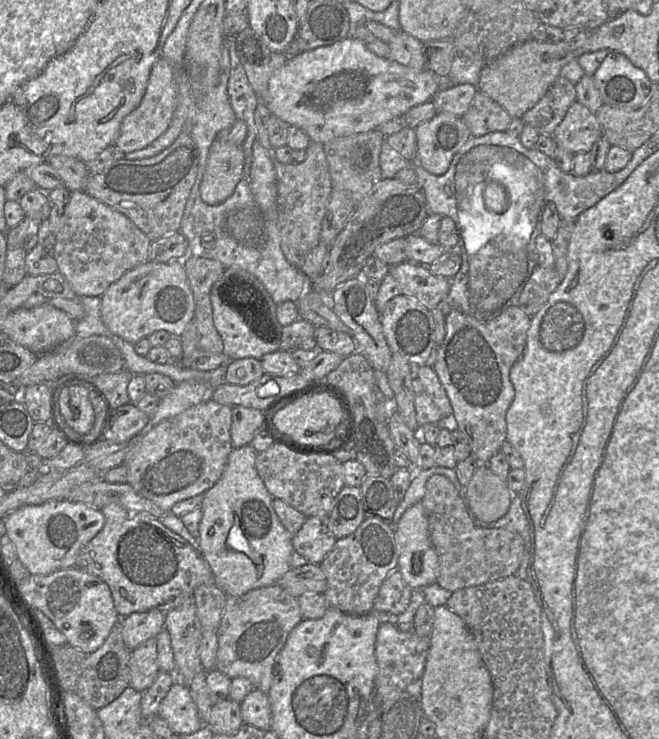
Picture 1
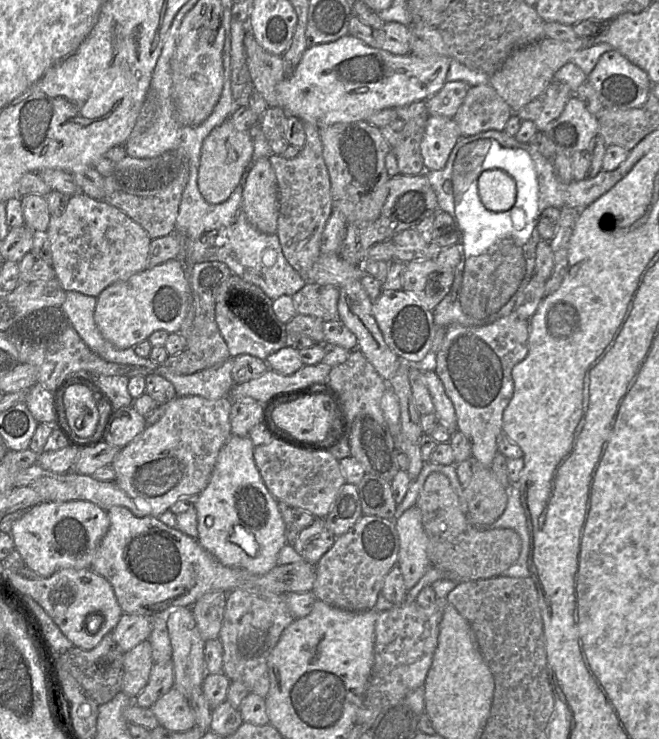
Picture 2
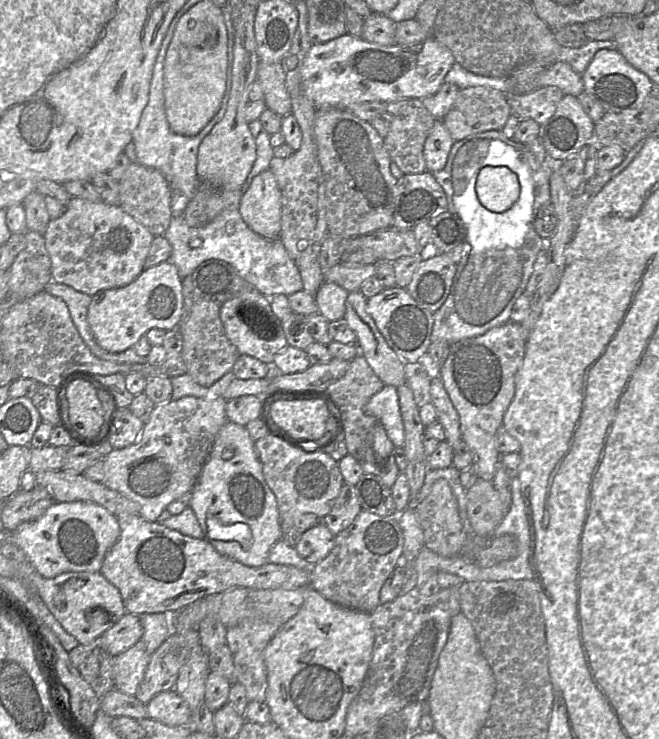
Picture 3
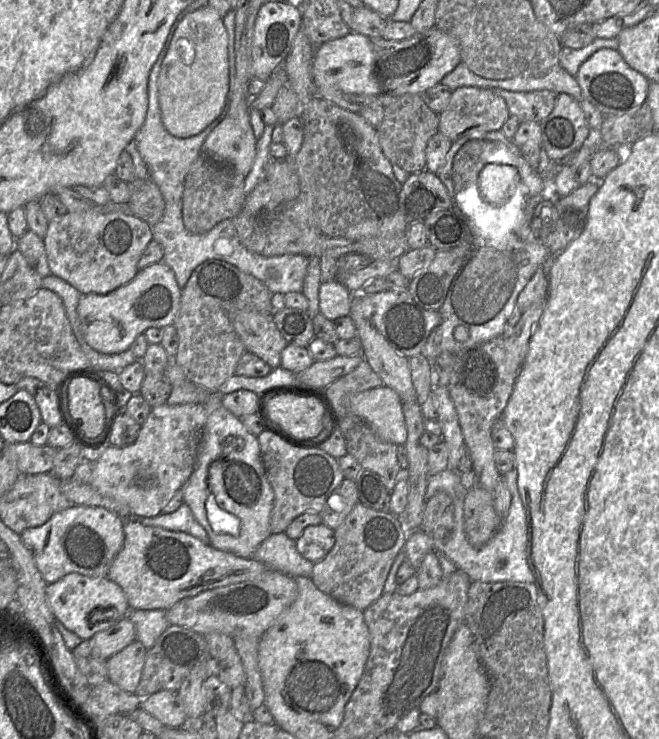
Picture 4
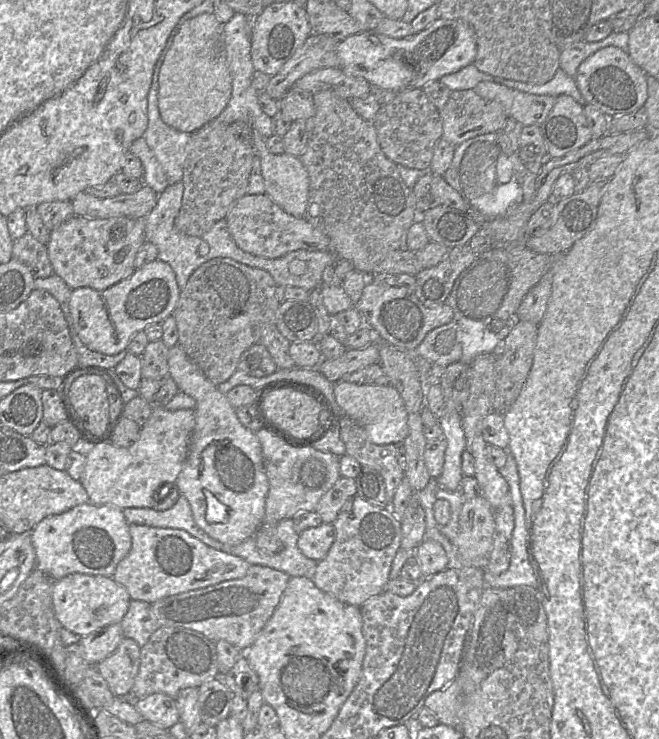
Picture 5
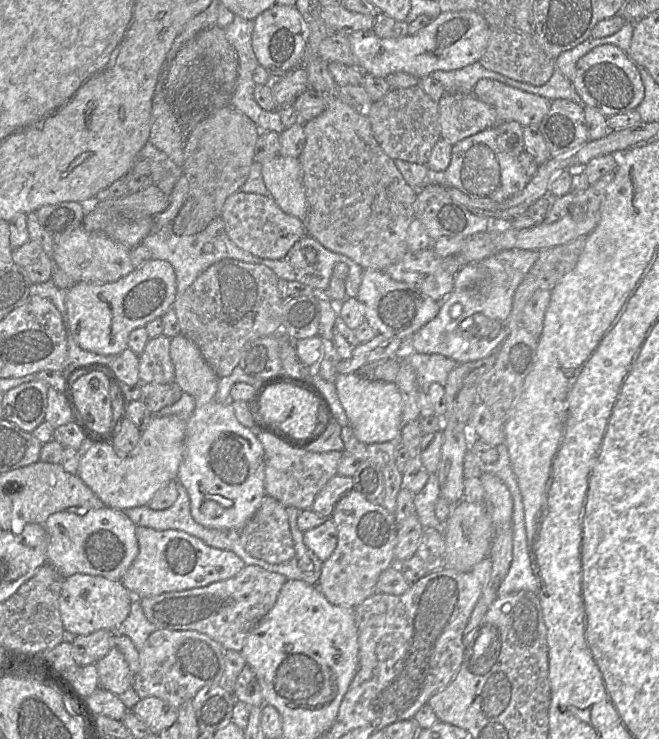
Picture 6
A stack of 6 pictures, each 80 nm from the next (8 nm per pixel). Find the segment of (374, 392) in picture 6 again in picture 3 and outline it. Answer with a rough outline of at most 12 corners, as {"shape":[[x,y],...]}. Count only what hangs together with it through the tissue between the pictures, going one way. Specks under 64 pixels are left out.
{"shape":[[384,385],[365,409],[383,425],[395,447],[404,446],[396,387]]}

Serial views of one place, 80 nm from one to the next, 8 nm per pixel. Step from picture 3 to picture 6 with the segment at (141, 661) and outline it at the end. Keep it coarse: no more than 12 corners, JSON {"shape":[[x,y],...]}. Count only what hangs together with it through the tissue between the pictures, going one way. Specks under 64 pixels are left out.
{"shape":[[114,633],[95,663],[100,687],[119,696],[133,686],[139,650]]}

